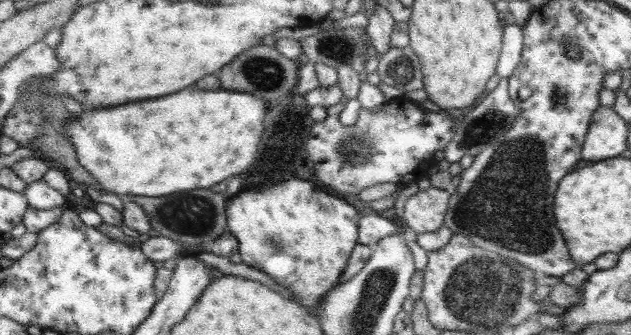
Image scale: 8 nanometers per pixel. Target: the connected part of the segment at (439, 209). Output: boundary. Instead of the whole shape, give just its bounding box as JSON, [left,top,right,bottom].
[403,187,451,234]

